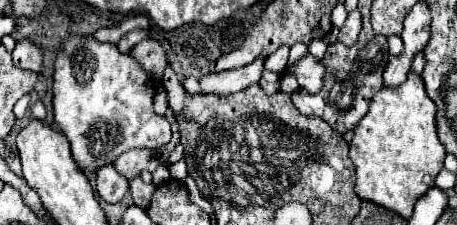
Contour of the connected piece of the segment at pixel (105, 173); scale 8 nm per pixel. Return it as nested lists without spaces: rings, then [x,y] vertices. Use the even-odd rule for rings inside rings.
[[[107,165],[97,171],[97,191],[107,203],[119,203],[129,191],[129,181],[119,175],[113,165]]]

